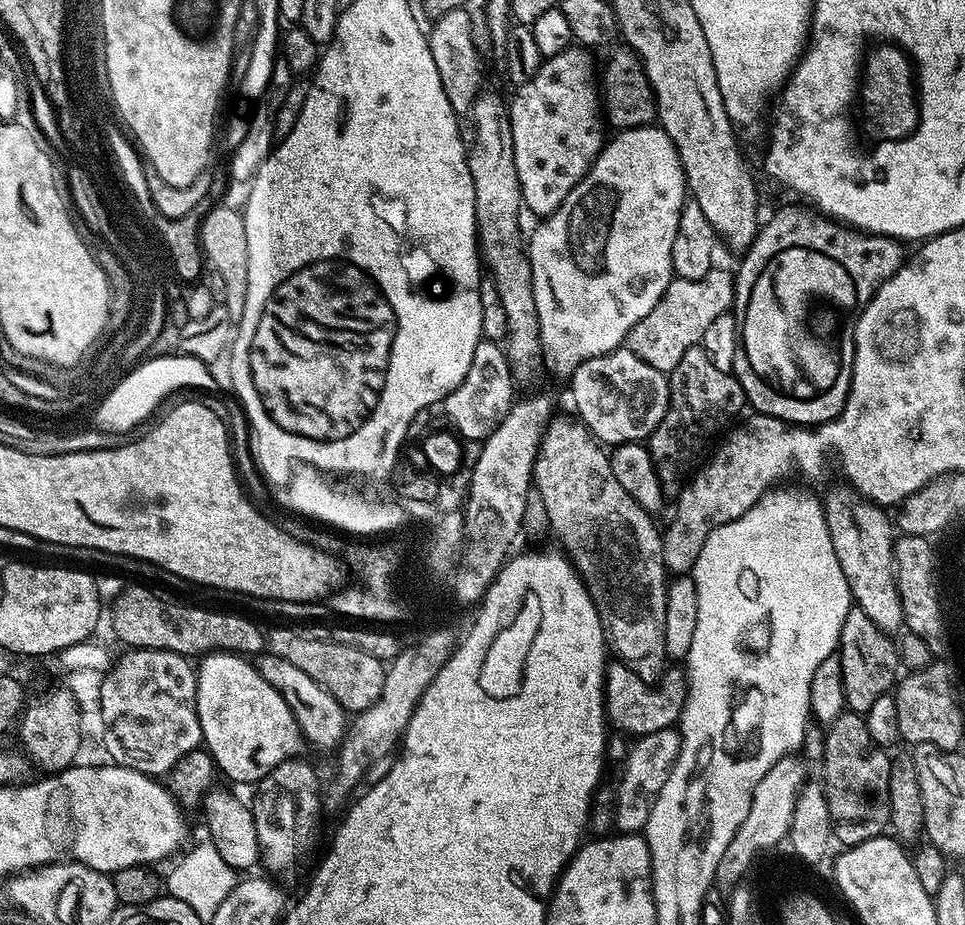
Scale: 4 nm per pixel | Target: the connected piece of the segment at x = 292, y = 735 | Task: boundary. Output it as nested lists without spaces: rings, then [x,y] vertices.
[[[214,652],[199,661],[196,678],[196,713],[200,719],[200,735],[203,747],[212,757],[215,767],[220,768],[232,780],[240,784],[252,784],[264,779],[268,773],[273,772],[284,760],[290,760],[301,755],[300,747],[306,744],[302,735],[300,724],[295,713],[260,676],[260,671],[253,663],[246,664],[238,655],[230,652]]]

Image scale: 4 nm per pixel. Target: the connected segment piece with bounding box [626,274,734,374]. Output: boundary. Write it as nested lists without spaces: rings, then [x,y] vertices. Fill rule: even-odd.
[[[709,275],[707,280],[673,279],[654,310],[650,310],[628,331],[626,348],[648,364],[649,368],[670,374],[682,360],[682,354],[703,341],[710,322],[733,307],[733,281],[729,277],[728,281],[726,277],[716,275]]]

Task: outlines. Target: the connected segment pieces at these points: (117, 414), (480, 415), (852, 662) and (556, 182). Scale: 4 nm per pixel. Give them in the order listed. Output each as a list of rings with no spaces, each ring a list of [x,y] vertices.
[[[175,355],[145,359],[129,371],[127,383],[121,384],[100,410],[99,422],[107,432],[121,434],[120,432],[128,432],[131,428],[138,427],[171,392],[176,392],[179,388],[215,389],[216,380],[208,369],[211,367],[205,361],[193,356]]]
[[[481,339],[479,346],[474,350],[474,358],[470,362],[470,370],[466,370],[466,378],[442,401],[442,409],[452,419],[451,427],[465,441],[485,441],[504,416],[512,408],[514,396],[514,381],[512,372],[508,369],[508,358],[504,349],[495,340]]]
[[[853,606],[840,631],[838,655],[844,675],[844,702],[851,711],[867,714],[878,698],[889,695],[897,683],[898,657],[893,637],[876,626],[861,608]]]
[[[569,46],[563,52],[547,57],[529,75],[525,84],[515,89],[516,97],[507,105],[508,125],[512,131],[512,153],[518,182],[520,198],[525,209],[528,208],[536,218],[547,218],[555,212],[558,205],[574,190],[578,181],[592,168],[592,163],[600,155],[606,136],[600,133],[600,116],[602,120],[602,102],[598,100],[592,69],[591,51],[580,46]]]

